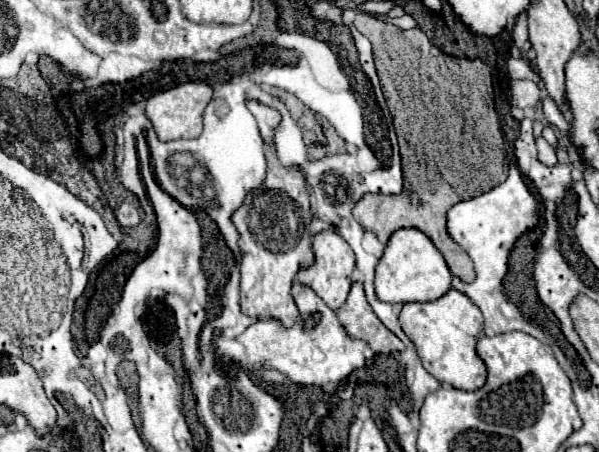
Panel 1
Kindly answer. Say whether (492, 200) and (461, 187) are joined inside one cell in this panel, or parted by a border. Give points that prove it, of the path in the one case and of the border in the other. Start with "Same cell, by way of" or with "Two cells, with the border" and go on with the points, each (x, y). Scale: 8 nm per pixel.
Two cells, with the border (446, 224), (447, 213), (453, 205), (456, 205), (459, 201), (478, 197), (494, 189), (497, 185), (504, 183), (507, 180), (507, 176)

